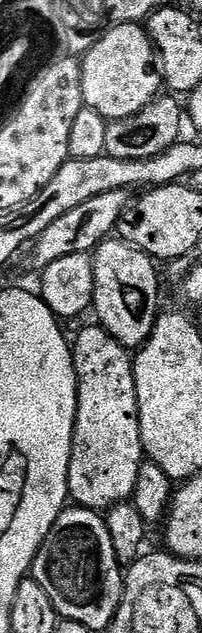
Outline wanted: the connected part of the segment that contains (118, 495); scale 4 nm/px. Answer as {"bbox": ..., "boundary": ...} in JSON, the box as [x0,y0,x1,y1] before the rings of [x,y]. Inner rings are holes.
{"bbox":[69,328,145,513],"boundary":[[[85,328],[72,341],[73,369],[77,375],[77,417],[73,431],[73,453],[69,467],[69,494],[74,505],[104,513],[117,504],[126,503],[135,490],[145,456],[141,445],[139,402],[135,394],[133,356],[105,328]]]}

